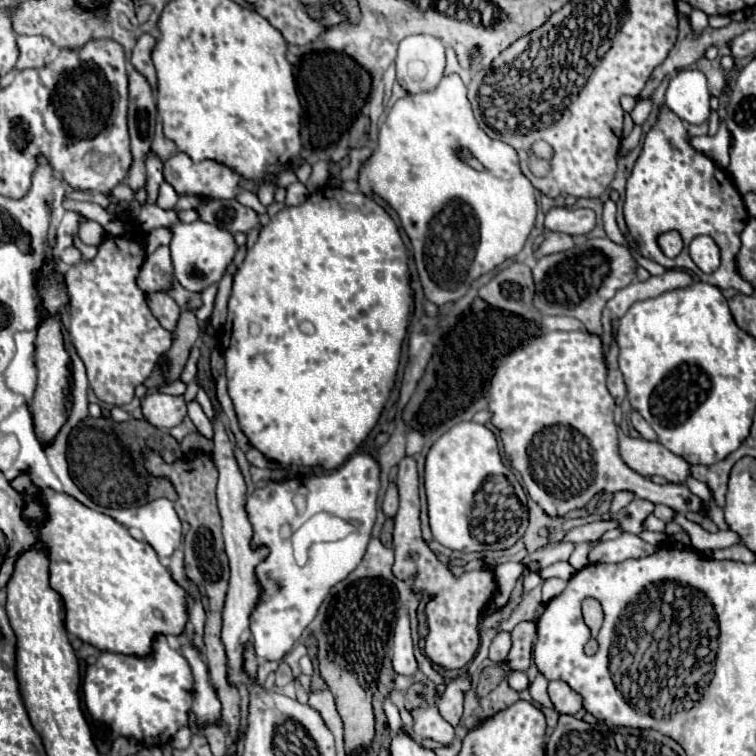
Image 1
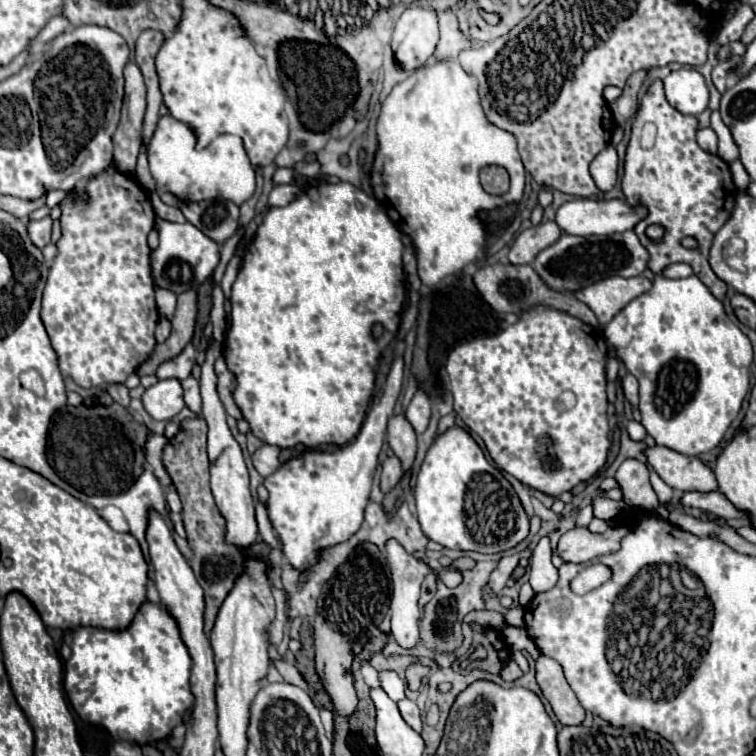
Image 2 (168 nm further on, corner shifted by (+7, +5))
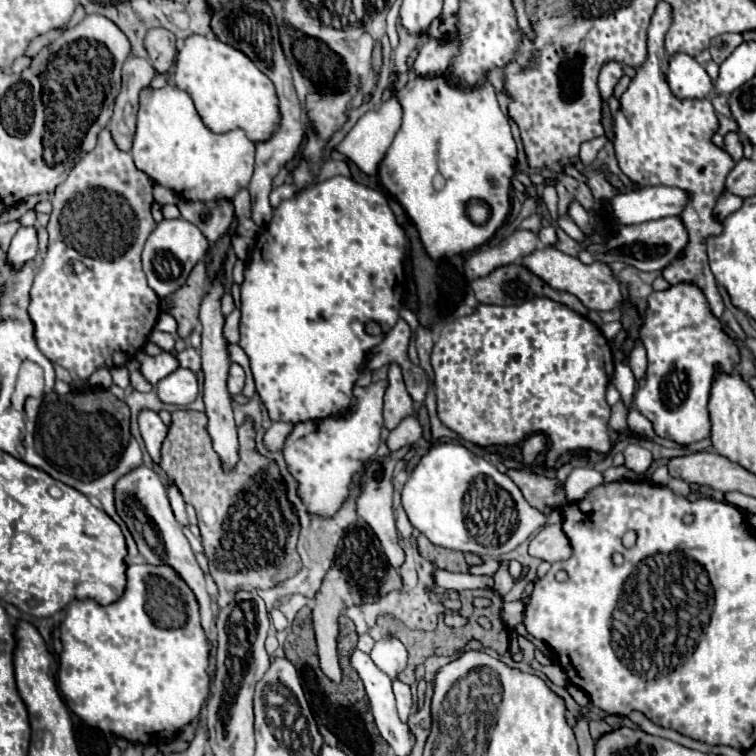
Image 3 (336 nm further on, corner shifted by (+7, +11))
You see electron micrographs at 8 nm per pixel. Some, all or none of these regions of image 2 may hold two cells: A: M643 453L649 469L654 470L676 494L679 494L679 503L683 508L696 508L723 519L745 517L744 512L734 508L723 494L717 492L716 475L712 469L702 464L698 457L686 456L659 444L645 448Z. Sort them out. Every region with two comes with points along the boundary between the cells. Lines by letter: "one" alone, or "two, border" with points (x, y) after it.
A: two, border (716, 491), (686, 490), (679, 494)

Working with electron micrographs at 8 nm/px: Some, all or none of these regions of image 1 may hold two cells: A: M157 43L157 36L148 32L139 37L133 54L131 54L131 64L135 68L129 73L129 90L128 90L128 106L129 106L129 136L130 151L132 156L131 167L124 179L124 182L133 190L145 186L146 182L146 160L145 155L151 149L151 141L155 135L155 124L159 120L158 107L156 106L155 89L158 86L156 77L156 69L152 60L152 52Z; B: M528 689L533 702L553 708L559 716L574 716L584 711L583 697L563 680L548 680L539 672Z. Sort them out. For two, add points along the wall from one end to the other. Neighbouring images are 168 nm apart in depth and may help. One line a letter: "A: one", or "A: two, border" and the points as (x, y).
A: two, border (134, 70), (136, 69), (154, 89)
B: two, border (549, 680), (547, 694), (553, 707)

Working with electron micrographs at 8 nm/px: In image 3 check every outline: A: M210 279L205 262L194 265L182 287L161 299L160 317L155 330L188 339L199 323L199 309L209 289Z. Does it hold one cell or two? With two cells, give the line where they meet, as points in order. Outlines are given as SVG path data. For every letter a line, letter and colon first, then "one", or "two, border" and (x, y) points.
A: two, border (162, 312), (167, 312), (174, 318), (177, 324), (176, 335)

